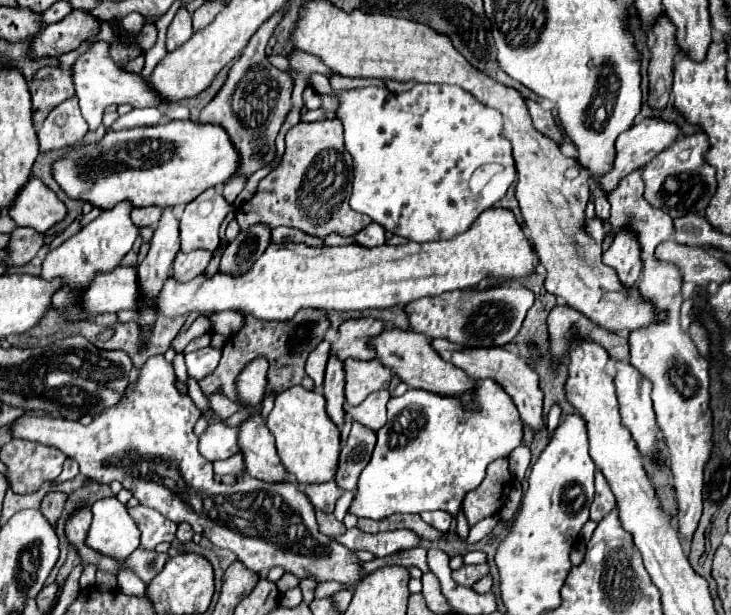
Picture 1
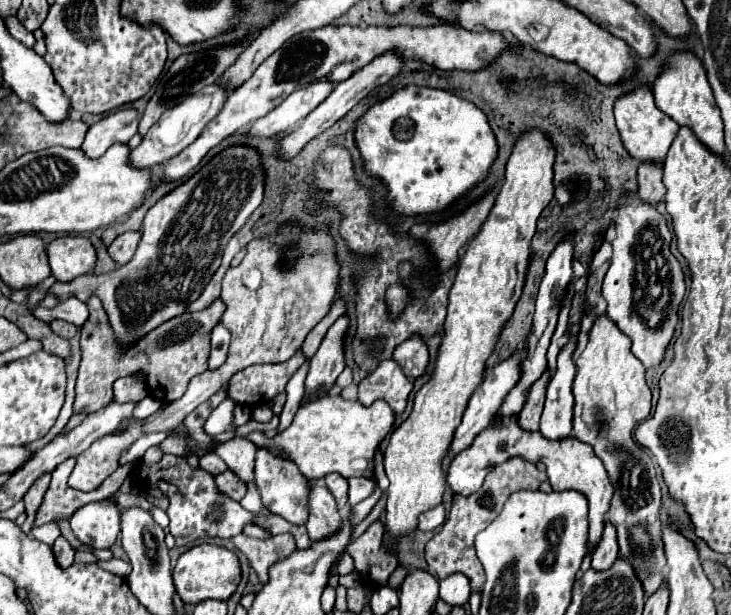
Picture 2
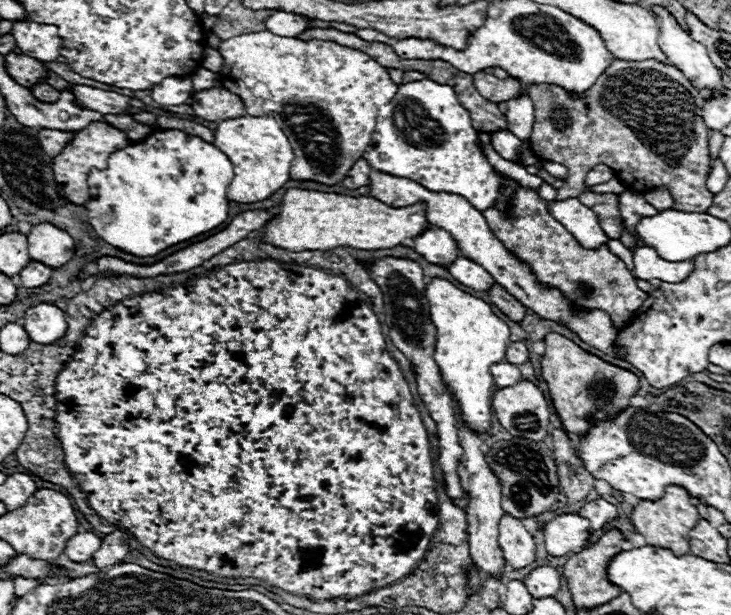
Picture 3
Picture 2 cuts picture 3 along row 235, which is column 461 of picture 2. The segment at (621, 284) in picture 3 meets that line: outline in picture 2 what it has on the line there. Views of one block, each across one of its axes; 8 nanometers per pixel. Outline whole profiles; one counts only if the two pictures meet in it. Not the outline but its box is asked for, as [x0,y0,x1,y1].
[426,458,546,590]

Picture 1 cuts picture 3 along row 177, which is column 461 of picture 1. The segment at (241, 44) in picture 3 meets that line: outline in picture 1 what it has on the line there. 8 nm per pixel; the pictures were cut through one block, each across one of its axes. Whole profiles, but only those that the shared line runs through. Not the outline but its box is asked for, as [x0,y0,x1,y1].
[404,284,534,348]

